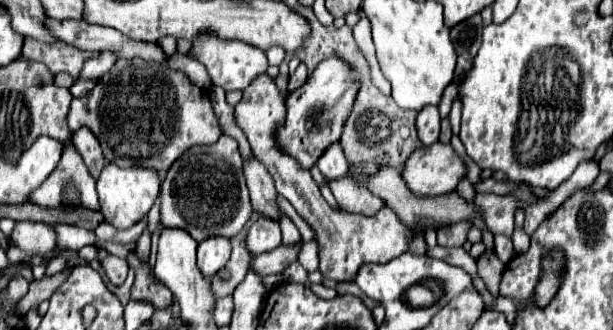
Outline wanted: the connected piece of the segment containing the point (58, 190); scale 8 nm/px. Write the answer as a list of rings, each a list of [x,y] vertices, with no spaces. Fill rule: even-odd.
[[[72,143],[62,145],[62,159],[48,179],[32,193],[34,203],[42,207],[62,207],[62,199],[68,187],[74,187],[80,195],[80,205],[98,209],[96,181],[88,173],[82,157],[76,153]]]

